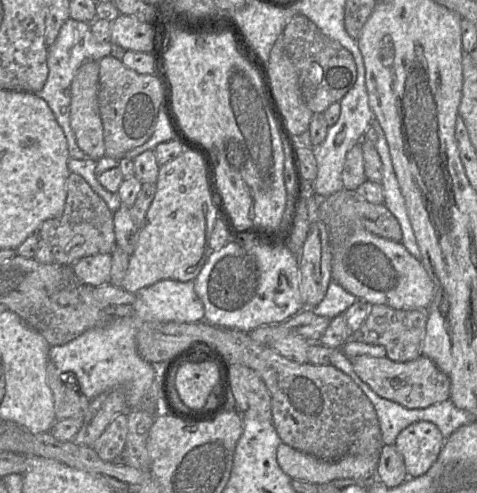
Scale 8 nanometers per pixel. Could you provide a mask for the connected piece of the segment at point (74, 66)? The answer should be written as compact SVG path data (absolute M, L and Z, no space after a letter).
M69 18L60 28L55 42L47 48L48 77L43 88L35 93L47 102L57 123L64 131L70 157L78 160L90 159L79 148L75 133L70 125L71 83L78 68L88 61L100 61L105 56L121 60L126 50L111 42L97 42L90 29L91 23Z

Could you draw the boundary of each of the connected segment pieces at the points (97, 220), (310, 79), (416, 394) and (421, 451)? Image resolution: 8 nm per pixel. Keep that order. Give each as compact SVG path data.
M70 173L67 179L67 197L63 214L59 218L44 221L37 235L48 244L54 263L65 266L72 266L84 257L111 254L117 247L113 212L87 181L75 173Z
M303 15L294 16L282 32L284 49L298 75L299 88L306 106L312 113L323 113L331 104L340 102L353 87L357 68L352 54L339 42L324 35L317 26Z
M360 355L349 357L357 376L377 395L408 409L426 408L450 398L450 380L428 357L421 355L408 362L396 362L385 357Z
M428 421L403 429L394 446L403 457L408 477L424 475L437 460L445 440L438 427Z

